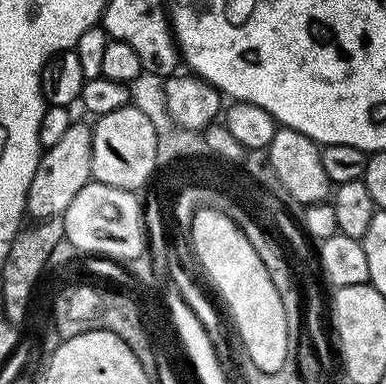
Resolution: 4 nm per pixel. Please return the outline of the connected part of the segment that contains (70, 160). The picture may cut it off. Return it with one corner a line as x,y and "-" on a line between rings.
79,119
72,120
69,131
65,131
54,147
49,147
40,156
37,171
33,171
33,183
29,183
27,192
28,218
35,221
48,221
50,217
62,217
63,212
77,199
77,191
91,184
93,178
93,135
92,126

